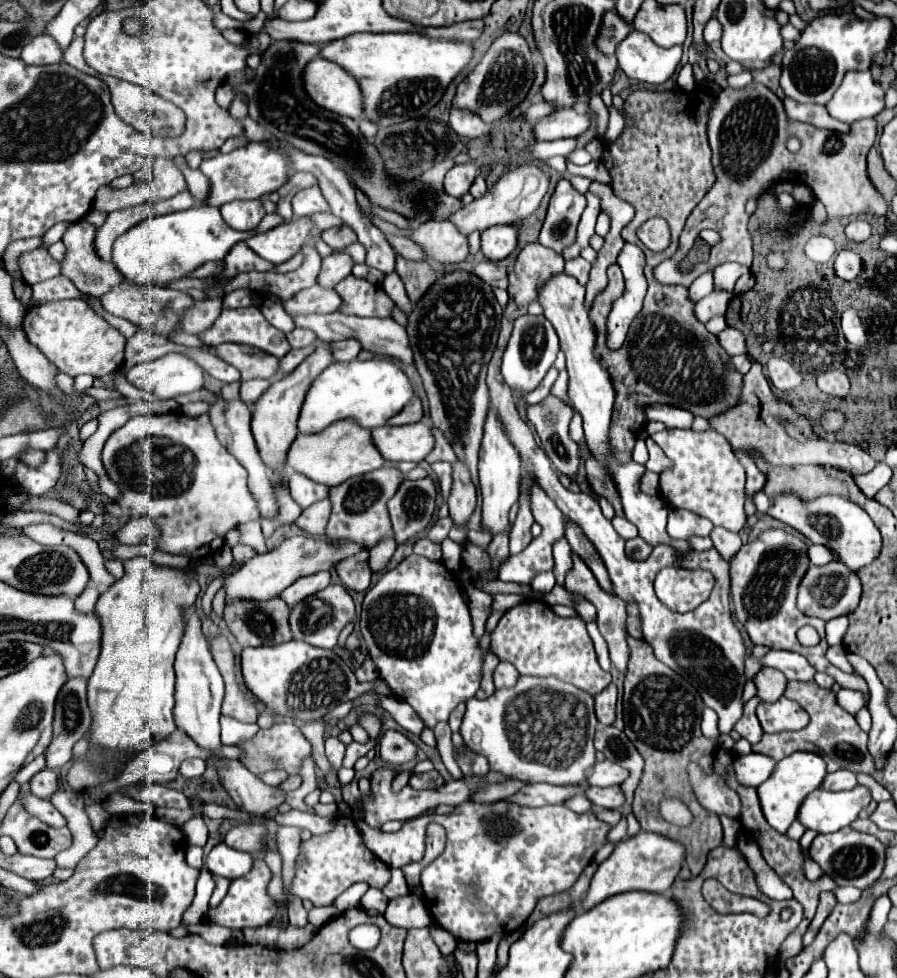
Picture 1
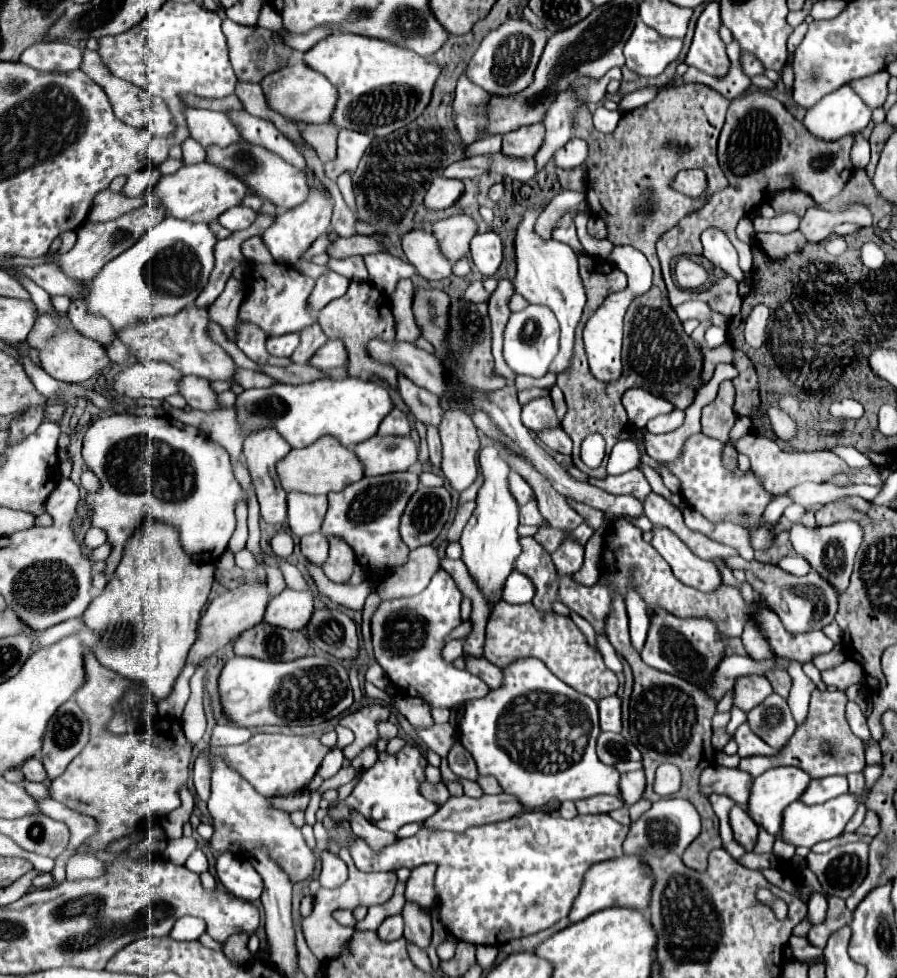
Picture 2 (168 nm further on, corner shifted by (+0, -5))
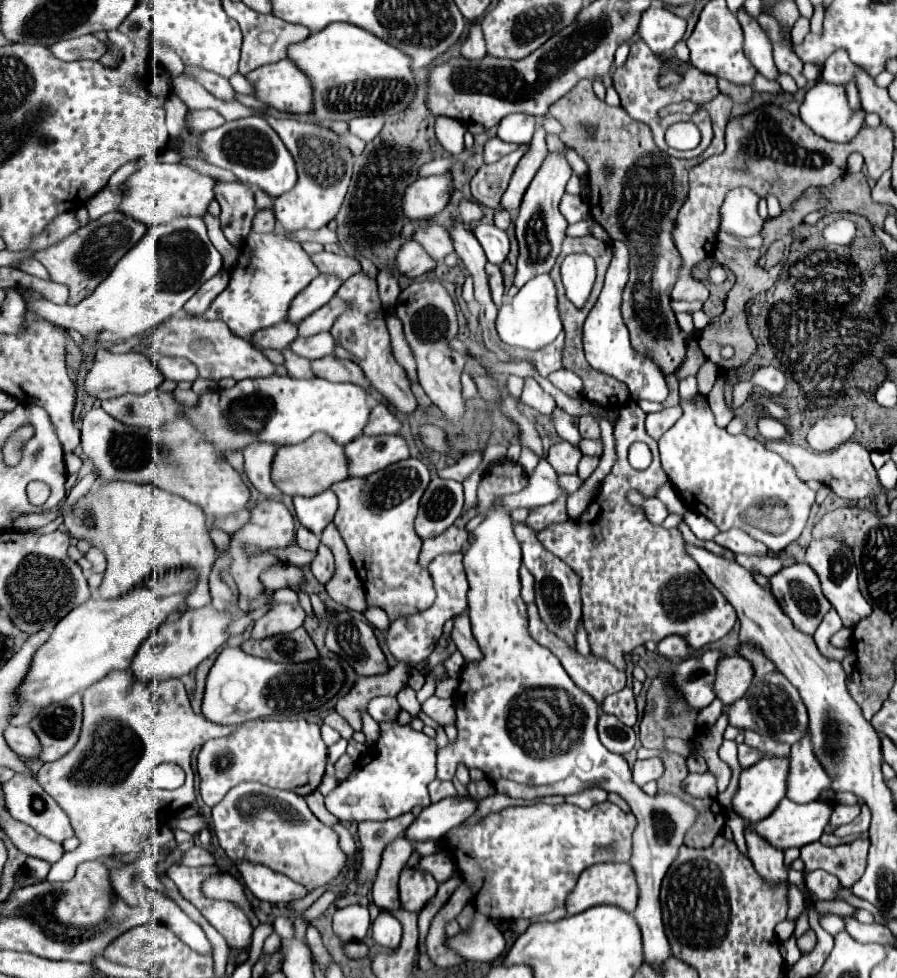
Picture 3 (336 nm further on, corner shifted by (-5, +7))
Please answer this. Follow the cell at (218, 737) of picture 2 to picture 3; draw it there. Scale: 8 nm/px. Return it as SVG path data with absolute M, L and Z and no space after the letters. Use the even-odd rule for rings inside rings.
M123 670L123 672L111 672L103 680L87 688L83 692L83 726L75 748L67 752L63 758L43 764L41 770L37 772L39 784L67 812L75 836L81 840L77 850L65 852L65 856L51 866L47 880L69 882L75 874L77 864L85 860L97 860L111 854L131 854L145 850L147 836L151 834L151 830L159 826L159 812L163 810L179 812L196 799L194 772L189 764L191 752L195 748L201 748L201 744L205 744L209 738L227 736L233 730L235 730L233 726L227 728L219 724L209 724L209 720L203 720L201 714L193 714L187 692L181 680L175 678L159 684L137 684L131 672ZM163 762L175 762L187 774L185 784L175 792L167 792L151 786L151 772L157 764Z

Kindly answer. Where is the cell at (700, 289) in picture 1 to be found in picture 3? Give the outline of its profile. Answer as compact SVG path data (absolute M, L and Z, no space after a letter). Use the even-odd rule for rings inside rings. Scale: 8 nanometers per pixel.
M671 302L671 308L673 308L673 312L695 312L695 310L701 310L703 308L703 302Z

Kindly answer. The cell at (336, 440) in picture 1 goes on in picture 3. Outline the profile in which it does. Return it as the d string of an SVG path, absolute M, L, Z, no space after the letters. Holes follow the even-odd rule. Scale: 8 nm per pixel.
M313 434L309 440L293 444L293 446L281 446L273 460L271 480L275 486L287 494L287 496L317 496L319 492L325 492L331 484L347 478L347 458L343 452L343 446L335 444L327 434Z

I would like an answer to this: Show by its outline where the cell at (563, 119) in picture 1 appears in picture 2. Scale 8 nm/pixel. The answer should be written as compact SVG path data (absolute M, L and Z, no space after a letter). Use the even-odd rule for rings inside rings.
M542 122L522 126L518 130L512 130L512 132L504 134L502 152L506 156L516 156L516 158L534 156L538 152L538 148L542 146L544 136L546 136L546 128L544 128Z

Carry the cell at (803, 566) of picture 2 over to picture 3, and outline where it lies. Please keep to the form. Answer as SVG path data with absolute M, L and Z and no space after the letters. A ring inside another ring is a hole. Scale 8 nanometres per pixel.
M735 556L735 562L747 568L749 572L761 574L761 576L773 576L779 568L783 568L783 560L779 556L765 556L765 558L755 558L755 556Z

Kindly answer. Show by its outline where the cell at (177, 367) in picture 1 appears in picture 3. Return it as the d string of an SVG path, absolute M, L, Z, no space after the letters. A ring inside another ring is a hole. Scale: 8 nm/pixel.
M103 348L101 352L97 350L95 362L83 380L83 388L85 388L87 396L91 396L91 398L109 400L109 398L117 398L123 394L145 394L145 392L157 388L161 382L163 382L161 372L157 372L153 362L145 354L137 354L137 352L111 354Z

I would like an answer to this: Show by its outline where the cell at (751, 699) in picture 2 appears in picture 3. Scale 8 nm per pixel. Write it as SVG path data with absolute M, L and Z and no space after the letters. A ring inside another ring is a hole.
M723 656L717 664L715 674L715 696L725 704L733 704L739 700L753 680L753 668L751 664L741 656Z

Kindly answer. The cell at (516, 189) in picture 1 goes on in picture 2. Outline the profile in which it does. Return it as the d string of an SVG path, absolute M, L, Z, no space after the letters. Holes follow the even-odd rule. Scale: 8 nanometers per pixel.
M466 214L438 220L432 226L432 234L438 236L442 244L442 252L446 252L446 258L450 258L452 262L468 254L470 240L474 238L476 232L478 232L478 224Z

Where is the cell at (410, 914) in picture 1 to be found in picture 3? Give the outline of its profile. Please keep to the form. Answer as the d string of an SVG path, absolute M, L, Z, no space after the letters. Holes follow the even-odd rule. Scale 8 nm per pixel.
M381 912L381 914L377 916L377 920L373 922L371 930L373 930L373 940L375 940L379 946L387 948L387 950L397 948L399 942L401 942L401 924L399 924L399 920L395 920L391 914Z

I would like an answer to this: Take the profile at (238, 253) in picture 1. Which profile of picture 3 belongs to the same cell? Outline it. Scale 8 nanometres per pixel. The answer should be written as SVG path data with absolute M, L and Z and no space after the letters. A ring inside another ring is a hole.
M265 208L265 210L259 210L253 218L253 230L255 232L273 232L275 230L275 214L271 208Z

